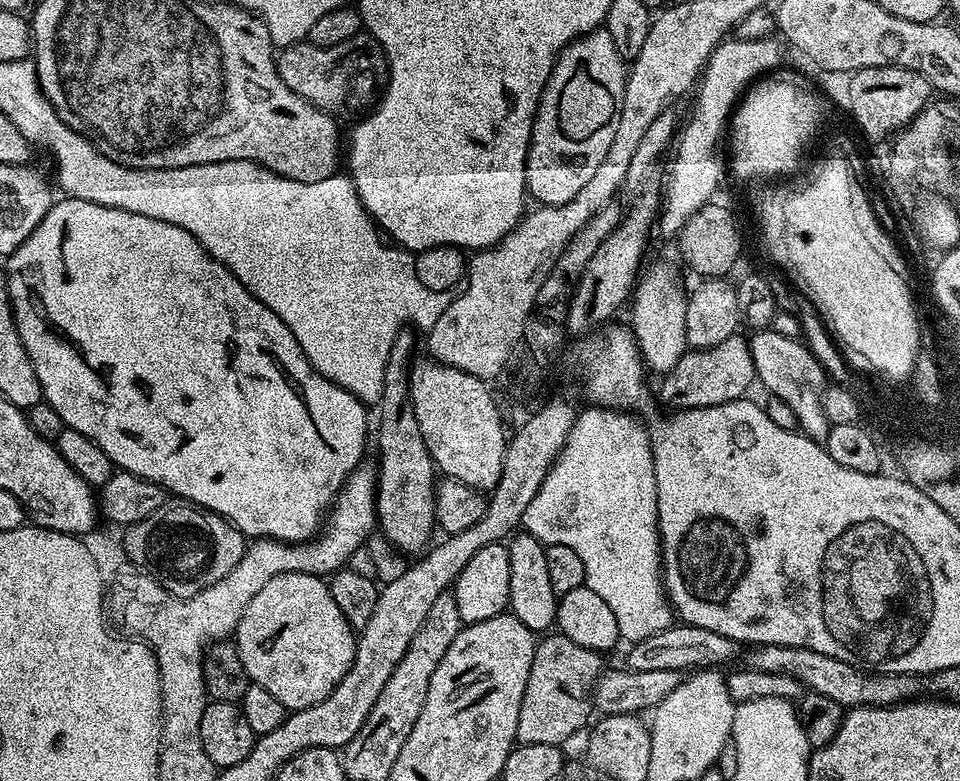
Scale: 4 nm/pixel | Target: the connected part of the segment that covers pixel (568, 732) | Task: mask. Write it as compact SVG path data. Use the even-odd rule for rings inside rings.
M559 634L545 635L536 645L530 678L526 678L526 694L522 694L522 710L518 710L517 741L560 746L584 723L587 725L588 711L594 708L590 693L596 686L596 679L605 671L604 660L601 653L586 650L586 646L570 642L570 638Z

